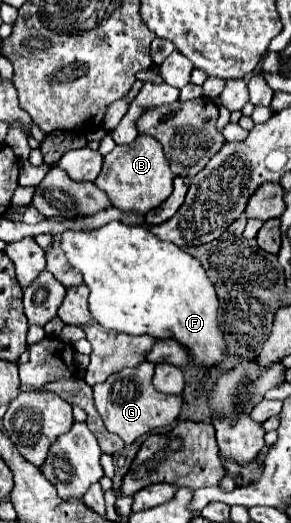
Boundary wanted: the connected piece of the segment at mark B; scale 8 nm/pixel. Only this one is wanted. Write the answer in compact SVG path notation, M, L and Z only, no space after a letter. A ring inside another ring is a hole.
M137 136L137 140L133 144L115 146L103 158L103 170L97 176L95 184L111 198L115 208L119 208L121 212L135 210L141 216L145 216L145 222L149 226L153 226L153 224L163 224L165 220L169 220L179 210L179 206L183 204L183 198L187 194L187 188L189 188L189 180L185 176L177 176L173 182L173 178L175 176L169 170L169 162L163 154L161 144L153 136ZM149 210L153 210L153 212L149 212Z

